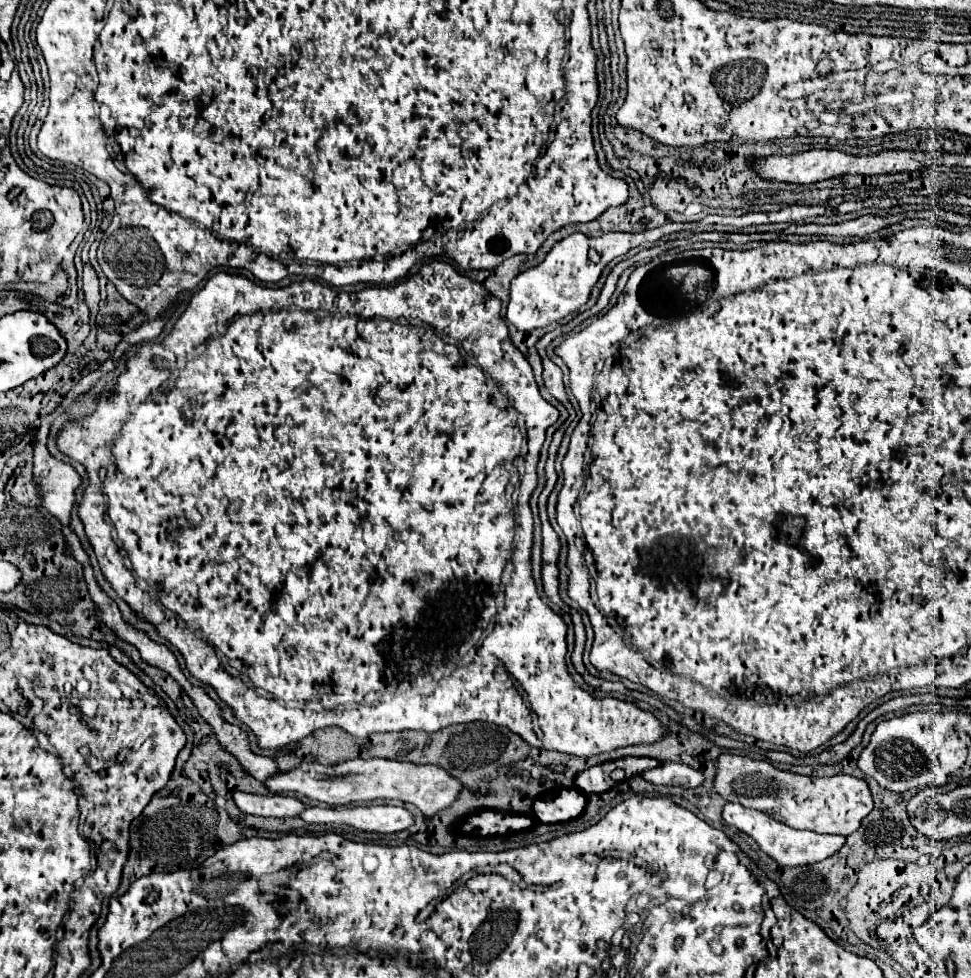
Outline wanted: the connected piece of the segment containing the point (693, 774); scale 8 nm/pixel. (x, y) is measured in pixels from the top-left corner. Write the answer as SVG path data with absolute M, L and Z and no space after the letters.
M664 763L662 767L644 771L642 777L654 785L680 785L680 787L700 787L704 783L704 775L684 763Z

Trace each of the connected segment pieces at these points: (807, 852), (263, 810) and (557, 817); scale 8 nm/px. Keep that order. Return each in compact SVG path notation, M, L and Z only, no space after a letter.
M726 803L722 817L728 825L734 825L736 829L750 835L758 843L758 847L768 857L772 857L780 867L798 867L798 865L824 861L830 855L838 853L838 849L842 849L842 845L846 843L846 839L842 835L822 835L822 833L814 833L814 831L792 829L792 827L788 827L780 821L774 821L772 817L768 817L768 815L756 811L756 809L742 807L740 803Z
M234 793L234 803L242 813L260 815L260 817L300 817L304 809L308 809L300 799L284 797L284 795L254 795L254 793Z
M574 787L574 789L562 789L554 797L536 799L532 811L534 817L538 817L542 823L564 823L582 815L586 807L588 797Z

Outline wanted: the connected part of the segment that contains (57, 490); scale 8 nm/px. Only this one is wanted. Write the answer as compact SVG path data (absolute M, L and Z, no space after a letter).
M50 423L40 425L38 437L36 437L36 443L34 443L34 481L40 485L40 491L42 491L42 495L44 495L44 507L46 507L50 513L54 513L54 515L60 519L60 523L64 525L64 529L66 529L66 531L64 531L66 539L76 541L78 535L70 529L70 509L74 507L76 489L80 487L82 477L74 471L72 465L62 463L62 461L58 461L58 459L54 459L54 457L50 455L48 447L46 447L46 443L48 443L48 431L50 431Z

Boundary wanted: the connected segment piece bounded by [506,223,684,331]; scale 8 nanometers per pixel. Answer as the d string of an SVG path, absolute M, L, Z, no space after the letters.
M666 223L658 229L646 229L640 233L622 233L622 231L610 231L600 237L588 237L584 233L574 233L562 239L552 247L548 257L526 271L522 271L518 277L512 279L510 285L510 303L506 311L506 319L518 329L518 331L532 331L550 327L556 321L566 319L568 315L580 311L586 301L590 299L590 293L594 285L600 279L600 273L604 267L614 259L626 255L634 247L648 247L660 237L666 237L670 233L682 231L684 225L680 223Z

